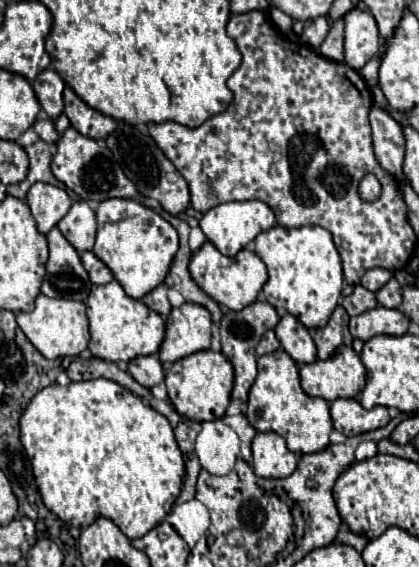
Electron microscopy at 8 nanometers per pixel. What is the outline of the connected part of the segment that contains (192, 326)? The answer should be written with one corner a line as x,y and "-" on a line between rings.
184,303
172,309
166,319
166,337
160,345
160,359
178,361
186,355
210,349
210,313
196,303

